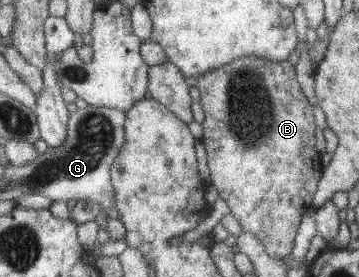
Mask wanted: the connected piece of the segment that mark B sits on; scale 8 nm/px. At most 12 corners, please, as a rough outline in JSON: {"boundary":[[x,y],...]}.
{"boundary":[[294,65],[196,85],[209,183],[271,258],[323,170]]}

